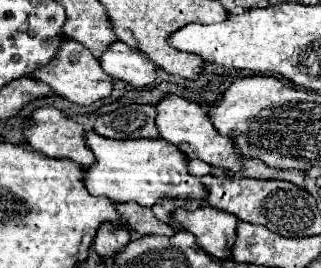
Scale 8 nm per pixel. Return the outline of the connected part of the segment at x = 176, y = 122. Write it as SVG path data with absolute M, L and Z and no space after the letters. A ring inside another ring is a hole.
M166 96L158 106L158 116L156 116L156 126L158 132L164 140L176 144L184 154L188 154L188 158L198 158L204 160L210 166L218 166L224 170L232 170L232 172L242 172L242 152L236 150L234 140L228 136L222 136L208 112L204 112L204 108L192 100L180 98L180 96Z

